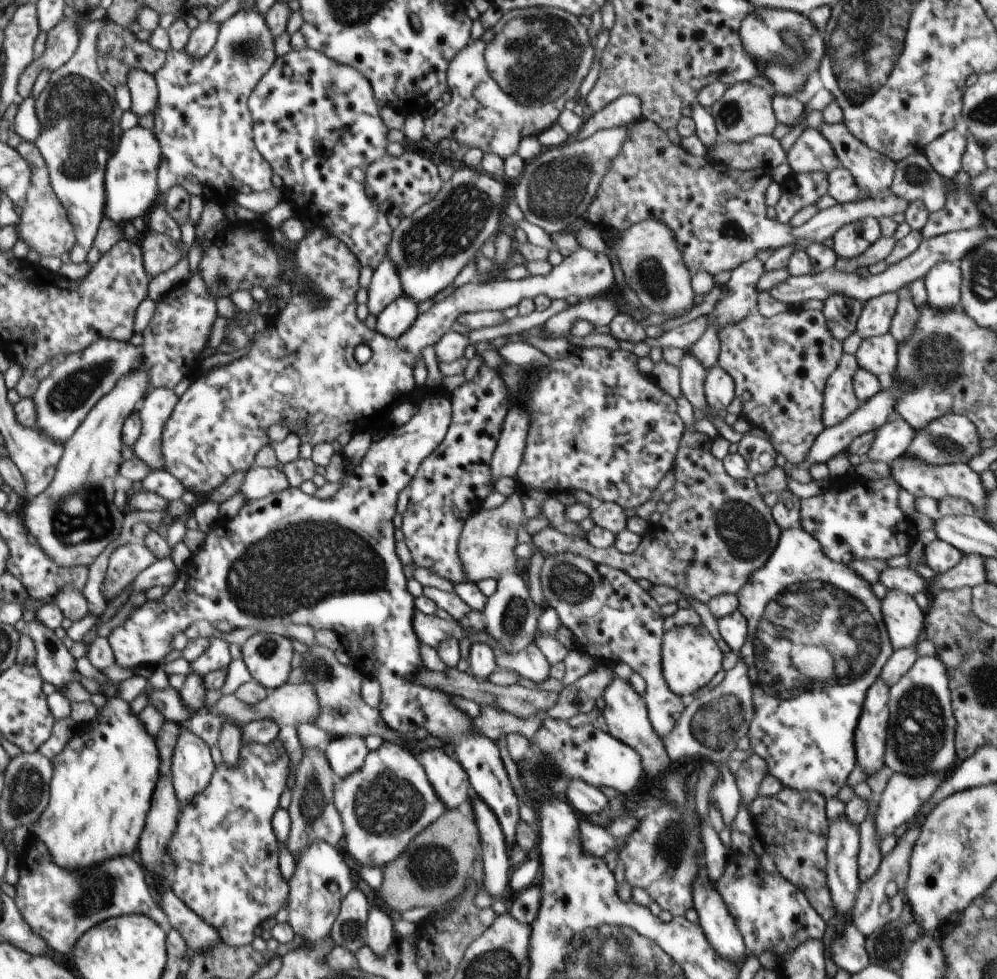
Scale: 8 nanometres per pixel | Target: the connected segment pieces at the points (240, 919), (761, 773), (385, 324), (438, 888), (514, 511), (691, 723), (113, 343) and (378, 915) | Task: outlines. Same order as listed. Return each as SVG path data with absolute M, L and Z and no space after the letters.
M274 739L266 745L243 743L236 766L226 766L224 762L218 764L209 788L183 806L181 824L171 840L168 862L176 866L171 877L171 890L229 946L251 945L256 927L266 918L276 917L287 906L289 884L280 872L279 844L271 823L273 813L279 808L280 796L291 781L288 770L288 754L280 740Z
M755 753L741 764L735 776L735 782L740 792L741 802L748 809L752 800L759 795L763 779L769 773L766 760Z
M406 294L388 304L377 317L376 331L388 338L400 338L418 315L418 302Z
M463 808L447 809L440 818L410 840L401 856L382 868L382 886L378 896L385 906L404 913L414 908L439 910L465 890L466 878L473 871L480 844L474 817Z
M514 493L506 498L506 502L494 510L479 509L464 522L460 540L458 540L458 556L464 568L468 583L478 584L486 579L498 581L498 578L508 572L516 570L514 548L520 543L523 529L527 520L521 496Z
M740 658L738 664L725 672L724 680L712 691L688 700L685 711L672 734L663 744L671 761L686 758L702 758L706 762L726 762L730 753L737 749L737 743L747 736L750 720L754 716L754 694L748 677L748 666Z
M98 338L93 345L78 353L68 354L64 362L53 368L46 379L40 380L40 389L32 397L36 406L36 428L50 436L58 446L70 440L94 404L126 374L142 366L144 355L140 347L129 341Z
M376 906L369 910L365 945L376 954L384 956L395 938L393 921L382 908Z

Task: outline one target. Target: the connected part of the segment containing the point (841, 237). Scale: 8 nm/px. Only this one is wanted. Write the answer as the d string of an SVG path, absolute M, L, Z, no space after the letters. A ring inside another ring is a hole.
M868 216L842 226L829 241L829 246L837 257L851 260L864 254L880 238L881 227L878 219Z

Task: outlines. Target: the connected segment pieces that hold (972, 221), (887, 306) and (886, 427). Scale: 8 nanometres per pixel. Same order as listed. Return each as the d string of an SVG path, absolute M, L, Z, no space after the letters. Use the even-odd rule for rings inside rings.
M960 170L952 180L956 186L952 192L947 192L946 204L942 210L932 212L928 216L928 223L922 228L923 239L960 230L972 230L981 224L980 211L972 201L972 194L968 190L971 178Z
M888 292L870 298L864 305L857 323L857 334L862 339L889 333L898 305L898 293Z
M903 419L888 422L876 428L872 446L864 459L883 462L890 466L896 458L904 455L906 448L910 446L910 442L914 438L914 432L912 426Z

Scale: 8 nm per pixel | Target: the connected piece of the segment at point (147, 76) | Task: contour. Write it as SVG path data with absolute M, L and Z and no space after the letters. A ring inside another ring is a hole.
M133 70L129 74L127 82L131 94L131 110L141 118L147 114L155 114L158 101L158 90L156 79L152 73L144 70Z

